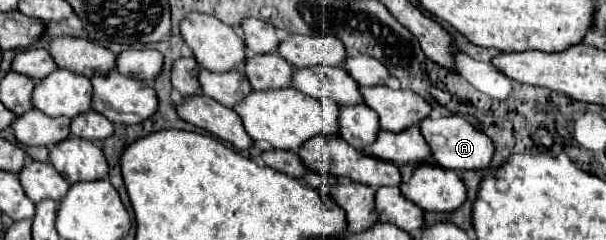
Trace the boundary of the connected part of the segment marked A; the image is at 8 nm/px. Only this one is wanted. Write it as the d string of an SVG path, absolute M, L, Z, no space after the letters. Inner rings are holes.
M461 116L425 118L423 124L419 124L419 128L421 128L427 144L433 150L435 162L443 168L451 168L451 170L457 170L457 172L463 172L463 170L475 170L477 172L477 170L485 170L493 160L493 154L495 154L493 140Z

